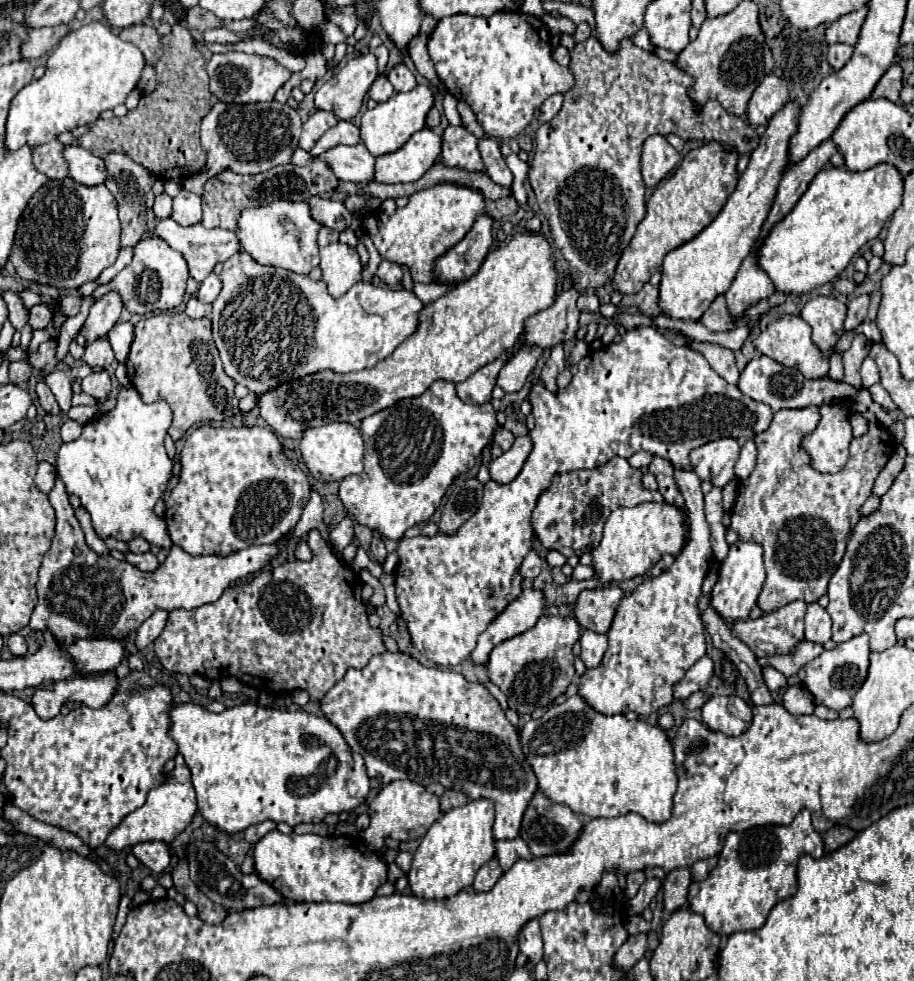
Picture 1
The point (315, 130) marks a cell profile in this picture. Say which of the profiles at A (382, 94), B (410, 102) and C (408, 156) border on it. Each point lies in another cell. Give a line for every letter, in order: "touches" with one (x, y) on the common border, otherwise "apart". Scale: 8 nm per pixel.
A: apart
B: apart
C: apart

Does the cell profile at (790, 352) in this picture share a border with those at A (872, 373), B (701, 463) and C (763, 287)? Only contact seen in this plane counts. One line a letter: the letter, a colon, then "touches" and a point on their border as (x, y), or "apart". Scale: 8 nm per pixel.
A: apart
B: apart
C: apart

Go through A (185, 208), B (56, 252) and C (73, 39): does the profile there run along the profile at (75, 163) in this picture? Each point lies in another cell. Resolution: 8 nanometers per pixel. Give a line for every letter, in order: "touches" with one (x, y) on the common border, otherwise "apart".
A: apart
B: touches (84, 184)
C: touches (79, 126)

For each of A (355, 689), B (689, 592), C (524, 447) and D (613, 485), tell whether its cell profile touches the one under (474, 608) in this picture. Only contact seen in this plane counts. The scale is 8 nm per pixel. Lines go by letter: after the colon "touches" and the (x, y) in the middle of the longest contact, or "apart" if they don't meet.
A: touches (446, 667)
B: touches (683, 469)
C: touches (521, 467)
D: touches (566, 472)

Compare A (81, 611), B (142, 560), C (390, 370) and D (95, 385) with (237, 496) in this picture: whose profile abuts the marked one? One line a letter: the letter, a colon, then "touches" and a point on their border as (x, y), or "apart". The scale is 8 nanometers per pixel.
A: touches (229, 553)
B: apart
C: touches (273, 431)
D: apart

